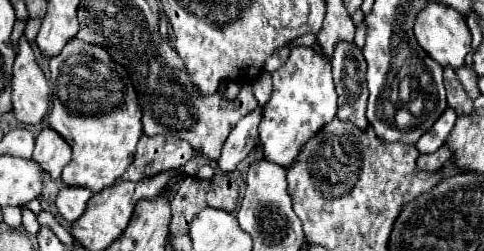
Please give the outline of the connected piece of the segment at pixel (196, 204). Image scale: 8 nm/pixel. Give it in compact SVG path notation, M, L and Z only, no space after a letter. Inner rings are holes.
M189 176L181 182L179 192L171 200L173 234L187 234L191 220L207 206L219 208L225 212L233 212L237 206L239 186L229 176L213 176L211 180L201 180L197 176Z

